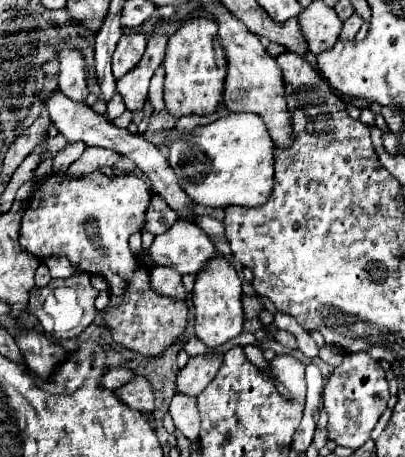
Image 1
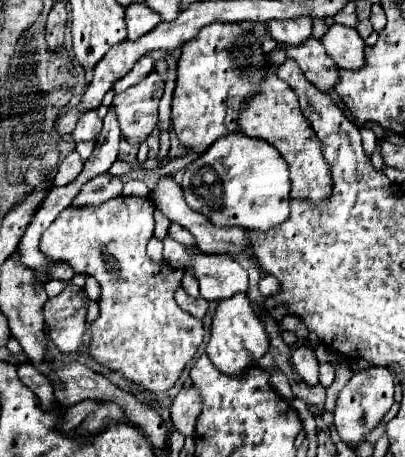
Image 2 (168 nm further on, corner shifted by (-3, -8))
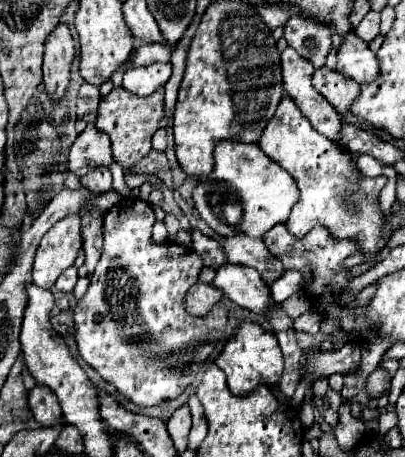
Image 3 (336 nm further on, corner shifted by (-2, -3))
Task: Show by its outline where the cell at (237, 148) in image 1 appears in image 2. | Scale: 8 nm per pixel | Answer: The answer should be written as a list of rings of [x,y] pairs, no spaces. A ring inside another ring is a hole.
[[[231,132],[221,140],[215,140],[207,152],[195,158],[183,174],[181,188],[185,192],[185,200],[197,212],[203,212],[211,218],[215,226],[239,226],[239,228],[253,228],[253,230],[269,230],[289,218],[289,172],[285,160],[277,148],[267,144],[265,140],[253,140],[243,132]]]

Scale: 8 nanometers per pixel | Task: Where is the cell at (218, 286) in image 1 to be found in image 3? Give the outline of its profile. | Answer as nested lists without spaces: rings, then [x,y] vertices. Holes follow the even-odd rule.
[[[240,323],[234,337],[226,343],[224,351],[216,359],[216,365],[226,373],[230,393],[244,397],[250,395],[258,385],[268,385],[268,387],[278,385],[284,371],[284,357],[272,333],[264,331],[256,323]]]

